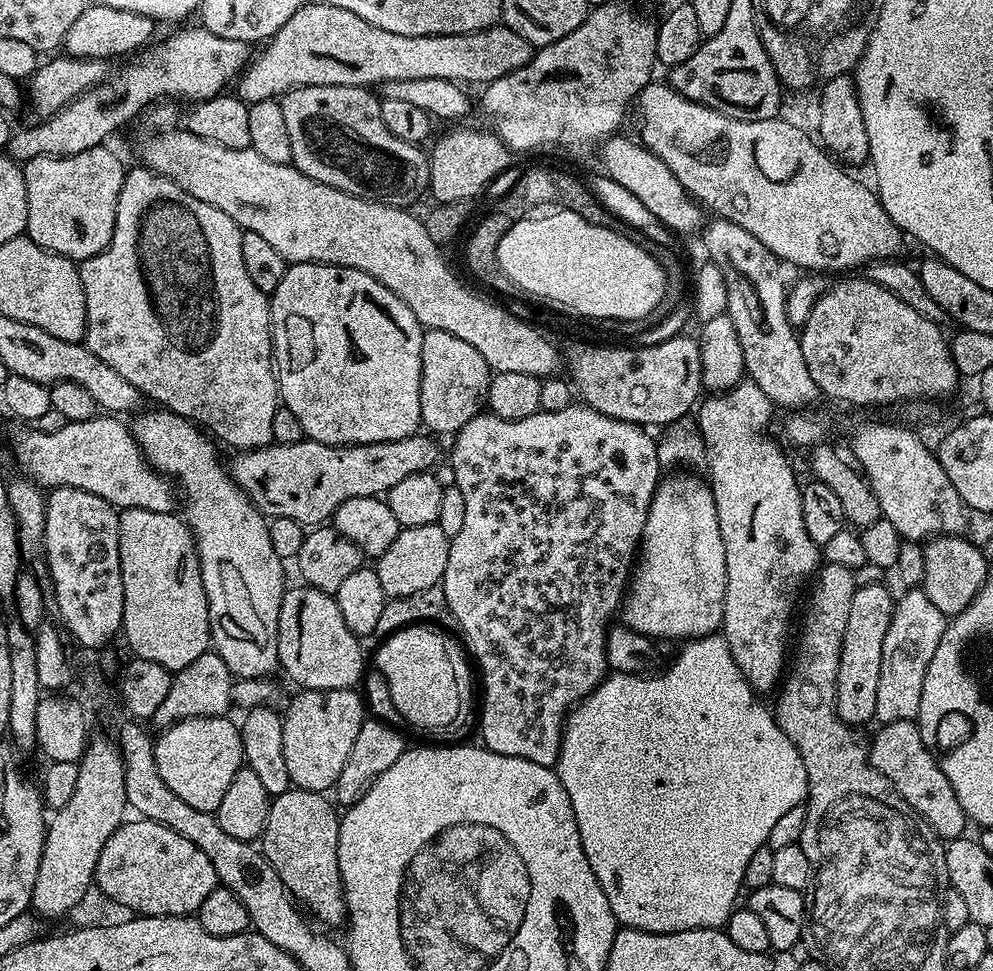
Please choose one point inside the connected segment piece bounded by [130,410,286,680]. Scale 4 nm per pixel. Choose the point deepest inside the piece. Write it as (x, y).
(244, 580)

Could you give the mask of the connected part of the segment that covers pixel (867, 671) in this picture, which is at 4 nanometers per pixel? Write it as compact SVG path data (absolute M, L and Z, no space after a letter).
M877 582L874 584L860 584L859 587L853 591L854 602L850 602L850 622L846 622L846 634L840 643L840 665L838 666L838 678L836 679L836 713L844 719L845 724L853 726L861 726L869 719L870 721L875 717L875 702L877 701L878 693L878 676L881 673L882 665L882 646L886 639L887 630L890 627L892 610L894 605L894 596L891 596L886 589L883 588L883 583Z

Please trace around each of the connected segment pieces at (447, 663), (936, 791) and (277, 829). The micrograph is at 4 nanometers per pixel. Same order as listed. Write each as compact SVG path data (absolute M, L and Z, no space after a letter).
M413 626L401 628L399 632L387 637L376 652L375 671L384 675L390 682L390 698L398 706L401 717L409 720L416 728L425 728L428 732L456 732L468 720L472 712L472 672L468 669L469 657L465 649L452 640L447 631L435 626Z
M906 720L881 723L877 728L876 737L868 744L868 763L892 783L894 790L902 794L907 804L935 830L937 836L948 842L963 837L966 825L964 811L954 794L954 786L950 786L940 768L940 760L932 757L933 749L922 742L919 726Z
M293 786L286 794L271 797L264 832L258 838L260 852L278 872L287 891L332 928L341 927L346 920L344 883L338 868L340 818L337 805L325 793Z

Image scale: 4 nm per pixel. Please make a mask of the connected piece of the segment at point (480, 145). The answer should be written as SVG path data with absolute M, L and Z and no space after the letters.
M456 128L453 132L448 132L436 145L433 146L432 152L430 148L430 159L428 161L428 169L430 170L430 178L428 179L428 187L430 196L436 204L453 204L459 200L471 201L471 196L476 196L504 167L508 164L508 156L510 150L499 136L491 130L479 132L476 128Z

